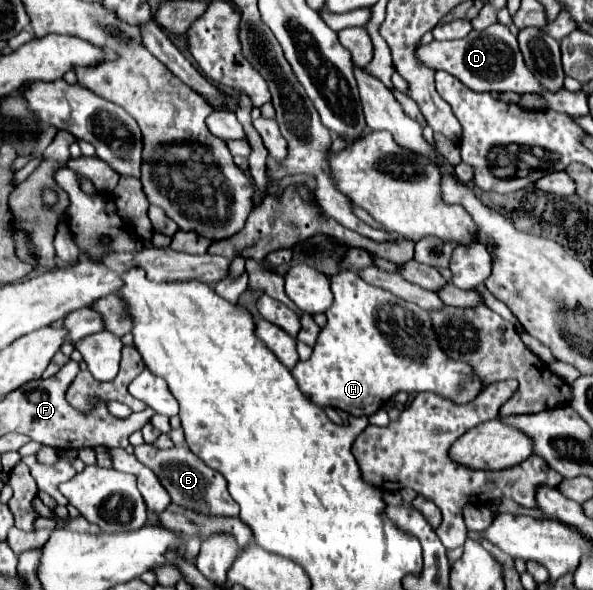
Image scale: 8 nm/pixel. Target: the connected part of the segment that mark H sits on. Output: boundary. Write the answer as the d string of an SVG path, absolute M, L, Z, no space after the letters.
M355 272L331 276L331 292L335 300L325 312L327 326L321 330L311 358L307 362L297 362L297 366L291 370L301 392L305 392L313 404L333 406L351 416L371 416L397 392L435 392L453 400L455 404L467 404L483 390L483 382L475 376L469 364L445 356L437 334L433 332L433 322L429 322L429 312L397 298L383 288L367 284Z

